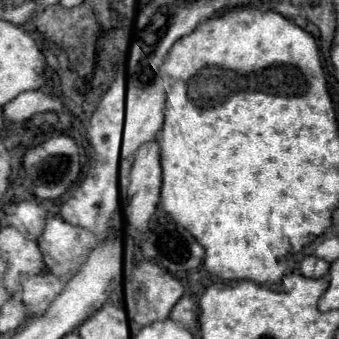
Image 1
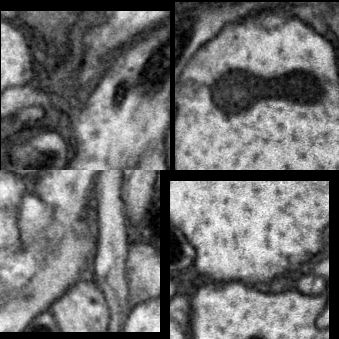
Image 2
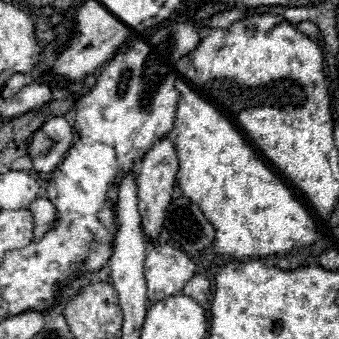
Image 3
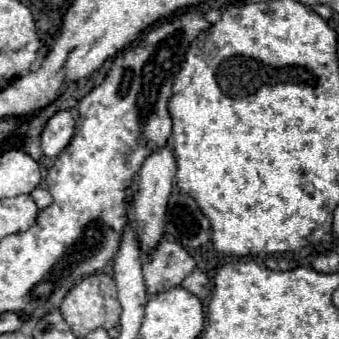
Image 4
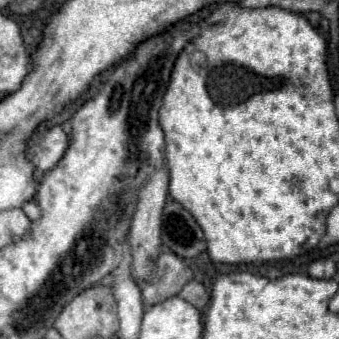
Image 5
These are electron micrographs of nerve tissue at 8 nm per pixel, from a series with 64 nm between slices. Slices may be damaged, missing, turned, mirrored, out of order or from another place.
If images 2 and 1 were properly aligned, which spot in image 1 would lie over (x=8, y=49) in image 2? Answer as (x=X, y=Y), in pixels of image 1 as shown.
(x=19, y=55)

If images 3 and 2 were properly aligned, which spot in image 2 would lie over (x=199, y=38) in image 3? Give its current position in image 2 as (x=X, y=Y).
(x=211, y=31)

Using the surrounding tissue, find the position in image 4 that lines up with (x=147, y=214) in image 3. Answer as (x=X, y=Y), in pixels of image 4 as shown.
(x=144, y=211)

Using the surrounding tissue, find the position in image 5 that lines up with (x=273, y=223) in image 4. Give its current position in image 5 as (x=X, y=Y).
(x=267, y=232)

